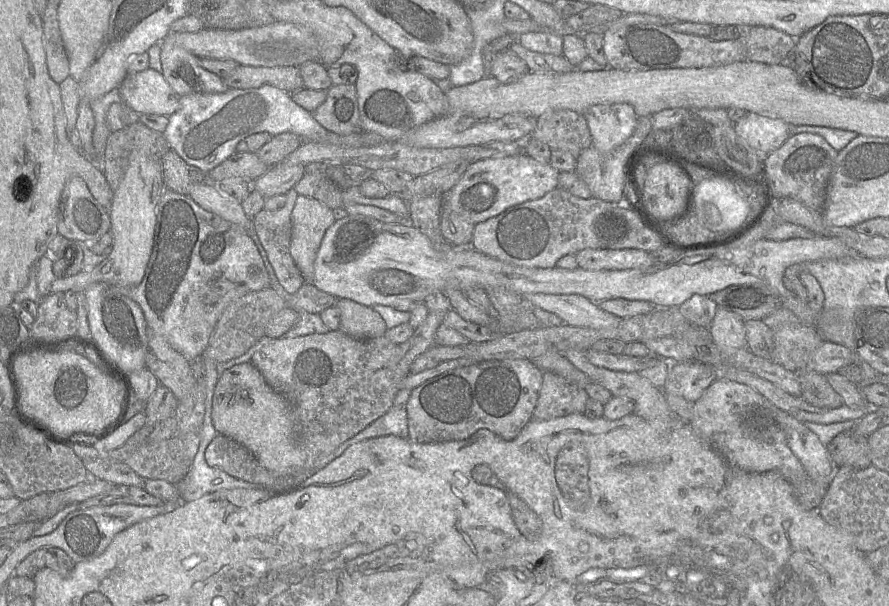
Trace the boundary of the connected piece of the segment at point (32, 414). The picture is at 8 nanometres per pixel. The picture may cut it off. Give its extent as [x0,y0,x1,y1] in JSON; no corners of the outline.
[14,351,124,439]

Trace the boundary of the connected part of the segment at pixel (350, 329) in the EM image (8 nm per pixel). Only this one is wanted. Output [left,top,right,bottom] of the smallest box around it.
[334,299,388,339]

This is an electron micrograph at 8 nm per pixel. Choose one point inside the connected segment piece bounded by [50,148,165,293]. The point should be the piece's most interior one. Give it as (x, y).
(133, 219)

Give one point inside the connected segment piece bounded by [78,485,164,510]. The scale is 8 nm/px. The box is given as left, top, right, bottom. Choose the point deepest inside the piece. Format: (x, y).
(118, 494)

